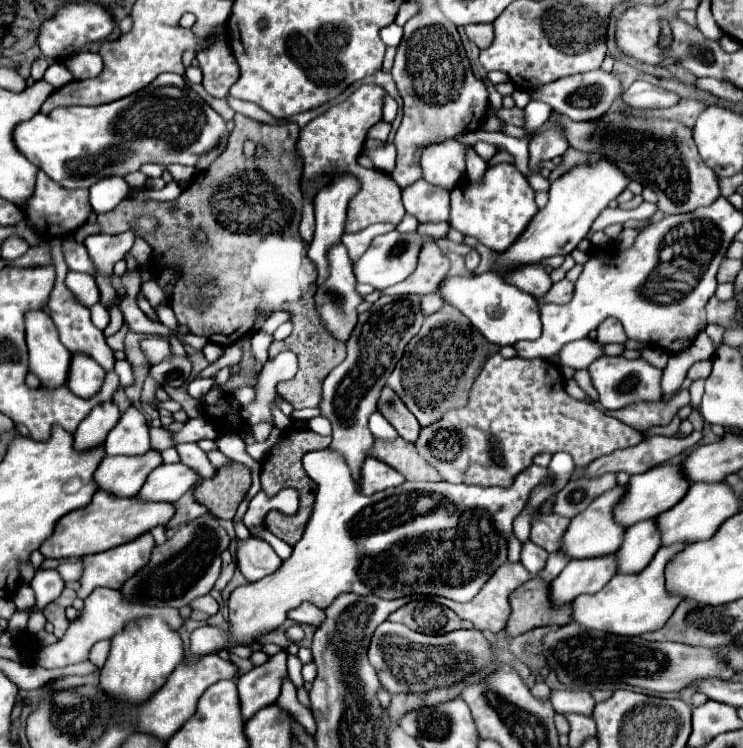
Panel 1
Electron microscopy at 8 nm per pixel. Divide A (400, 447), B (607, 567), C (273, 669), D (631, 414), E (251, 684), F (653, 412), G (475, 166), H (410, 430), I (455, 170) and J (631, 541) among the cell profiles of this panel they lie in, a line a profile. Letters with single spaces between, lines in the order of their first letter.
A
B
C E
D F
G
H
I
J

